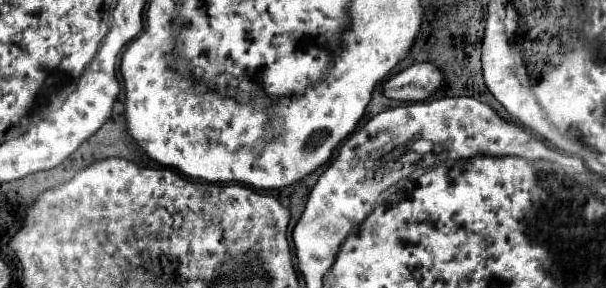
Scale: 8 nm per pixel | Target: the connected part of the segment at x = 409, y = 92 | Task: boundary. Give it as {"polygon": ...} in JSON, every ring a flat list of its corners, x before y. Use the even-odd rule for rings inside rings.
{"polygon":[[419,63,389,77,383,83,381,93,395,101,425,101,441,83,443,75,435,65]]}

